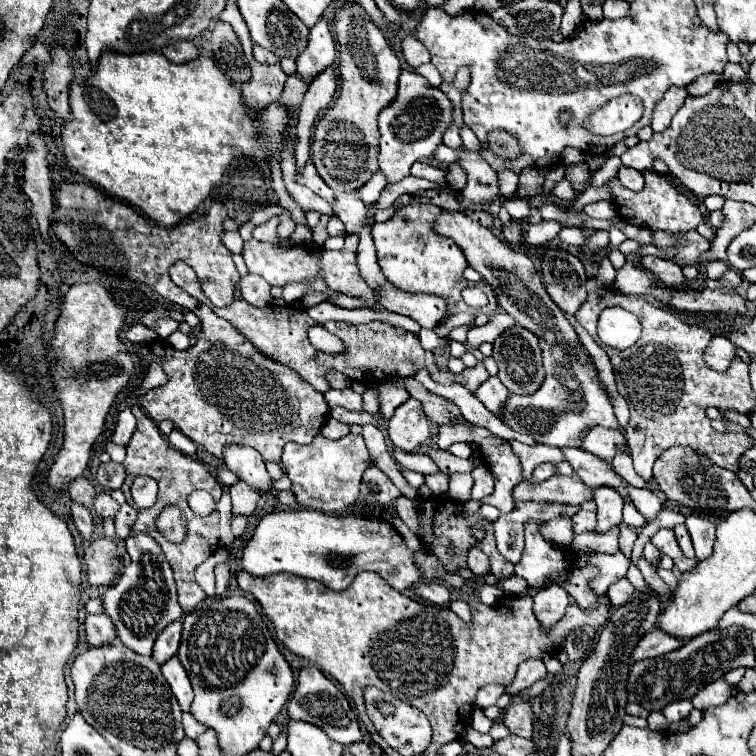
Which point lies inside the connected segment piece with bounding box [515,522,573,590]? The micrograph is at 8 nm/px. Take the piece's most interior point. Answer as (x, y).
(540, 559)

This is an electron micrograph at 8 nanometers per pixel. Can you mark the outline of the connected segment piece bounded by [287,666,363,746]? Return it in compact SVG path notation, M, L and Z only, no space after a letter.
M307 666L299 672L295 690L287 702L287 714L291 720L303 720L303 722L319 726L321 730L327 732L329 738L333 738L335 742L339 742L343 746L349 746L363 738L357 718L355 718L355 712L351 710L347 696L315 666Z

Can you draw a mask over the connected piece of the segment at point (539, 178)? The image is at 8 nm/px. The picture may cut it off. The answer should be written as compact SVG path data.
M527 168L519 174L519 188L517 188L517 196L537 196L541 192L545 180L545 172L543 170L535 170L535 168Z

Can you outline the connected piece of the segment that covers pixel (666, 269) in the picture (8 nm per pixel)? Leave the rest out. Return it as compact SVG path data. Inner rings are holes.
M643 256L643 268L647 268L653 276L663 280L667 286L683 286L687 282L681 268L671 260L659 260L653 256Z

